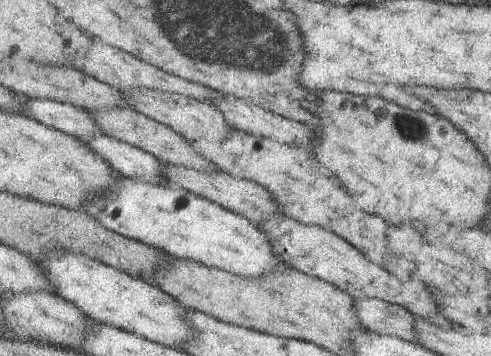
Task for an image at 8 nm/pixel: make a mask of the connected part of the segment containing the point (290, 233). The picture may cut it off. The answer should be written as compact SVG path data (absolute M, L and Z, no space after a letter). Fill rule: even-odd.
M275 216L275 218L277 218L277 222L263 222L263 224L256 225L261 230L267 230L267 234L273 242L275 254L280 257L280 260L287 262L290 268L337 285L343 289L343 292L351 294L357 300L383 298L387 302L397 304L397 296L403 294L403 282L397 276L389 274L379 264L373 264L347 240L343 240L341 236L337 236L325 228L319 228L319 226L305 226L305 224L285 218L285 216Z

